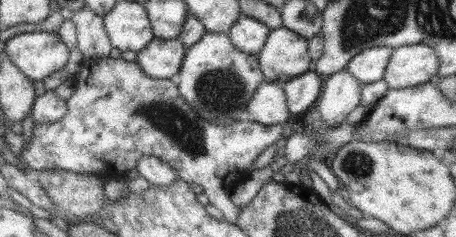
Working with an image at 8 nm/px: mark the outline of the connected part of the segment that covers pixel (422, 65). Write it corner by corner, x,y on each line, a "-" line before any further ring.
426,44
398,46
391,51
383,80
387,83
387,89
432,82
438,73
439,61
436,52

